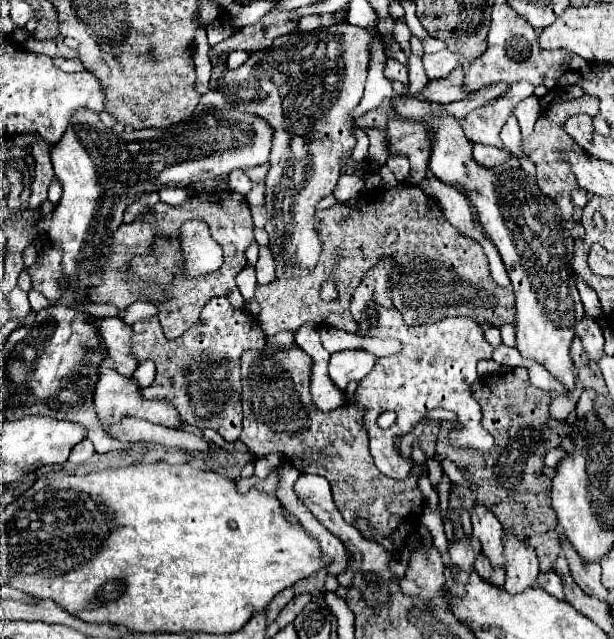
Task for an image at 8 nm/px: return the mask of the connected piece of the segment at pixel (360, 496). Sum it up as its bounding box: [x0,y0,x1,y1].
[240,345,422,551]

